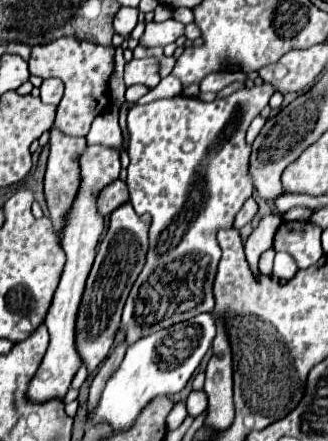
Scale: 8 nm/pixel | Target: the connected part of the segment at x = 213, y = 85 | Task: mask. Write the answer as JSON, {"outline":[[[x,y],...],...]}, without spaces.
{"outline":[[[217,71],[207,75],[203,81],[201,81],[201,93],[219,93],[225,86],[235,81],[245,83],[247,81],[247,74],[241,71],[228,72],[228,71]]]}

